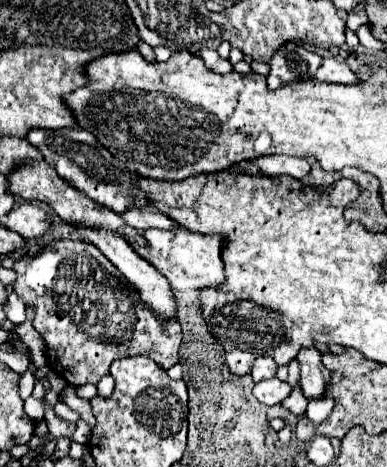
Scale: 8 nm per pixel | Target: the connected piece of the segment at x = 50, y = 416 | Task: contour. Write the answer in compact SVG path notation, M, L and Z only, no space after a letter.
M51 406L45 407L44 420L47 424L48 431L56 440L60 436L68 436L71 440L71 436L74 433L76 424L58 418Z

